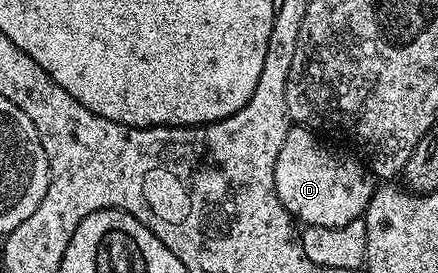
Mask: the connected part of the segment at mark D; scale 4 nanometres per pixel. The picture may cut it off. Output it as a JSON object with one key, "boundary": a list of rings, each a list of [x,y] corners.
{"boundary":[[[294,125],[286,132],[274,168],[276,195],[295,222],[303,226],[344,227],[344,223],[352,223],[352,219],[365,214],[376,188],[376,178],[352,154],[341,153],[318,137],[321,136],[315,130],[304,125]]]}

